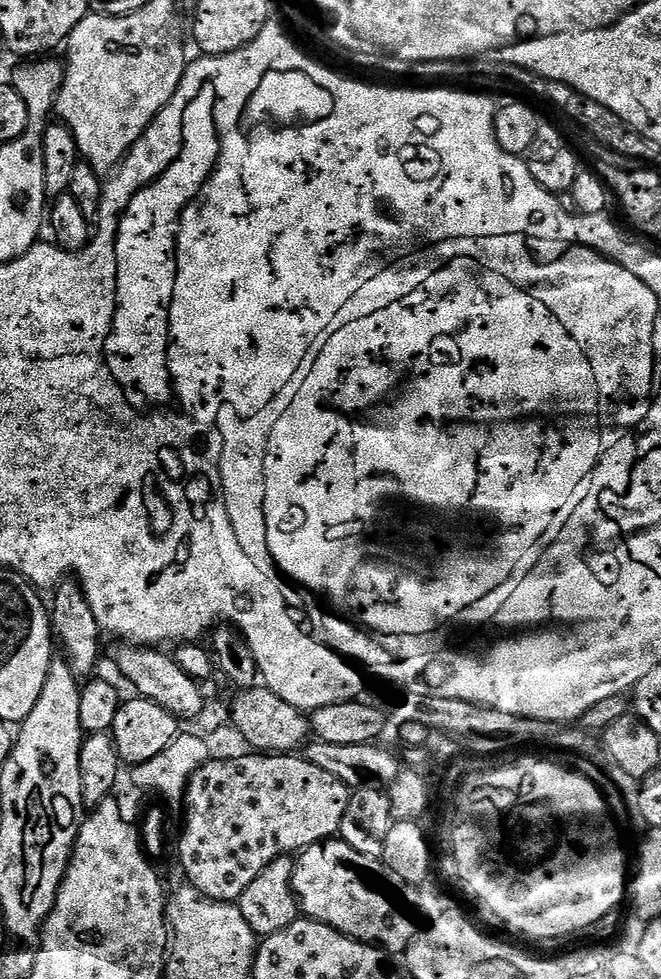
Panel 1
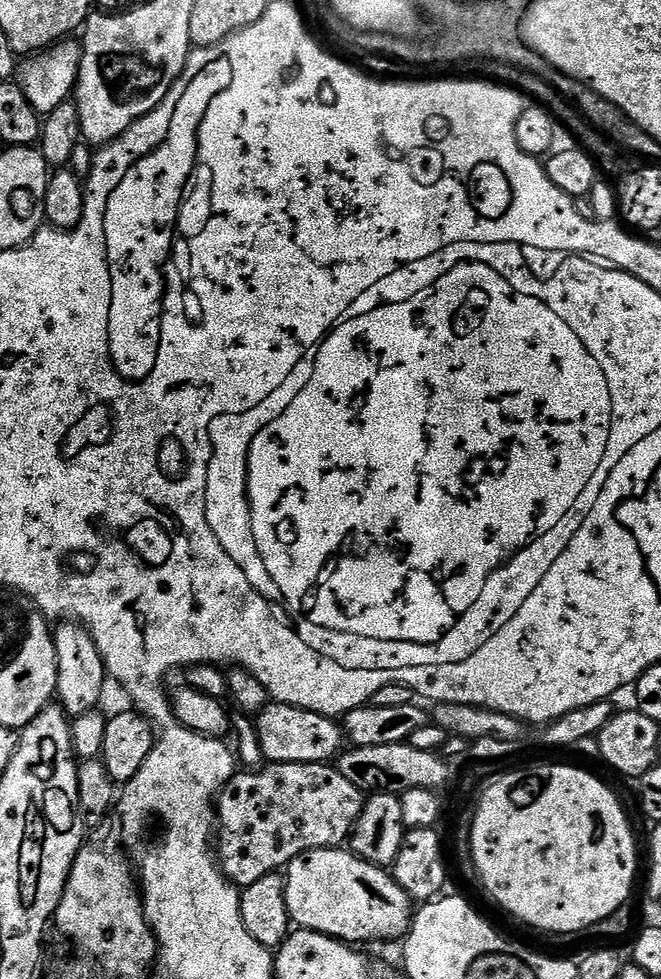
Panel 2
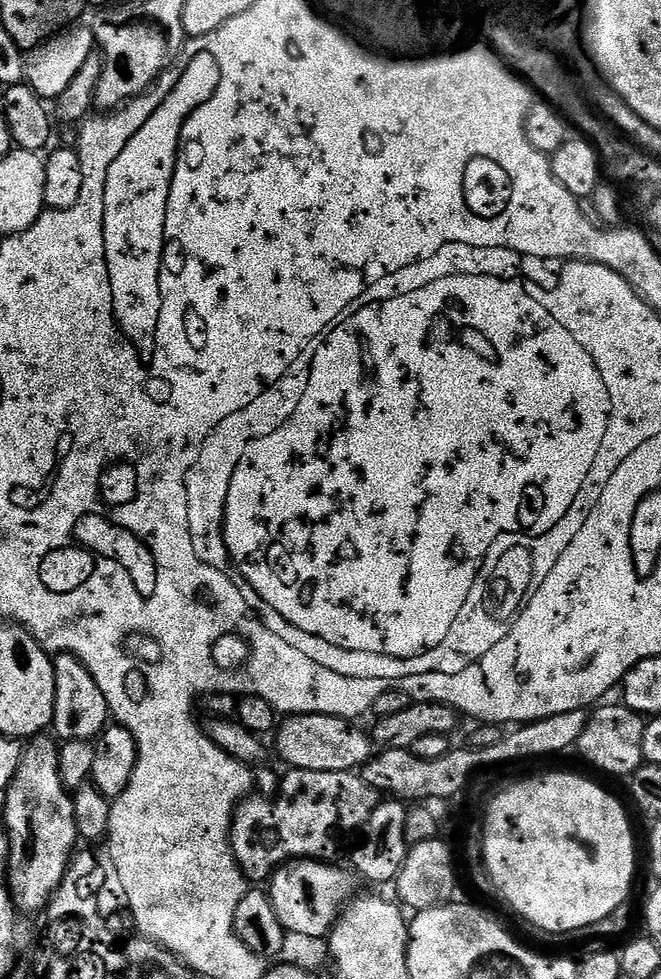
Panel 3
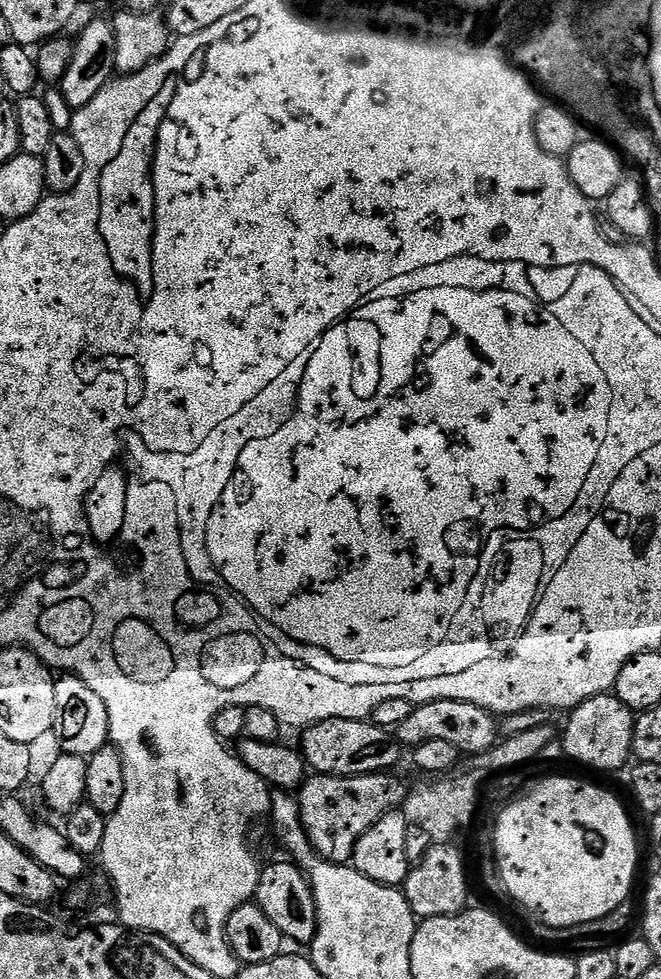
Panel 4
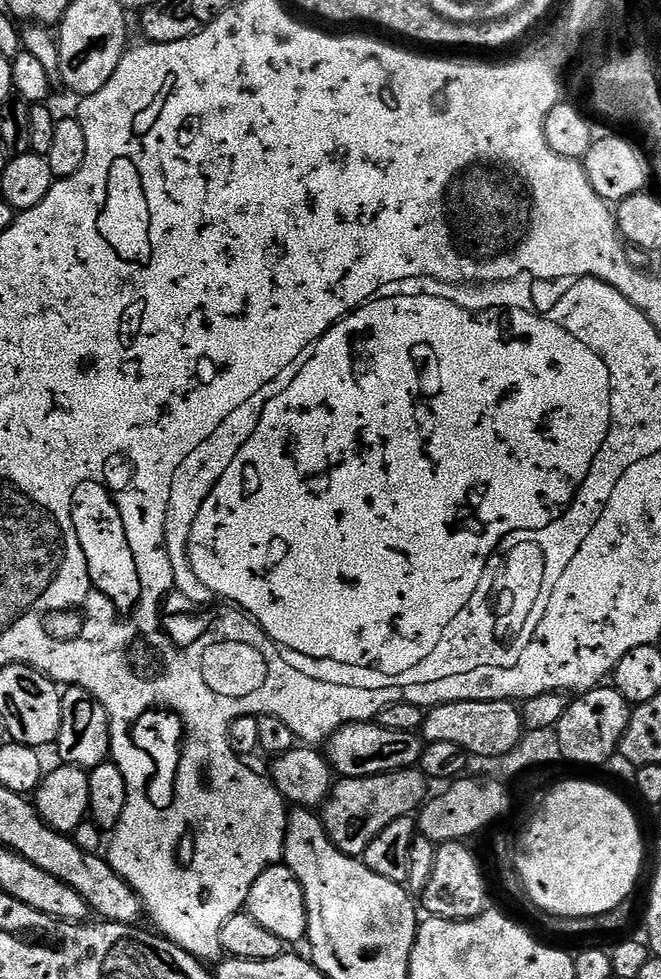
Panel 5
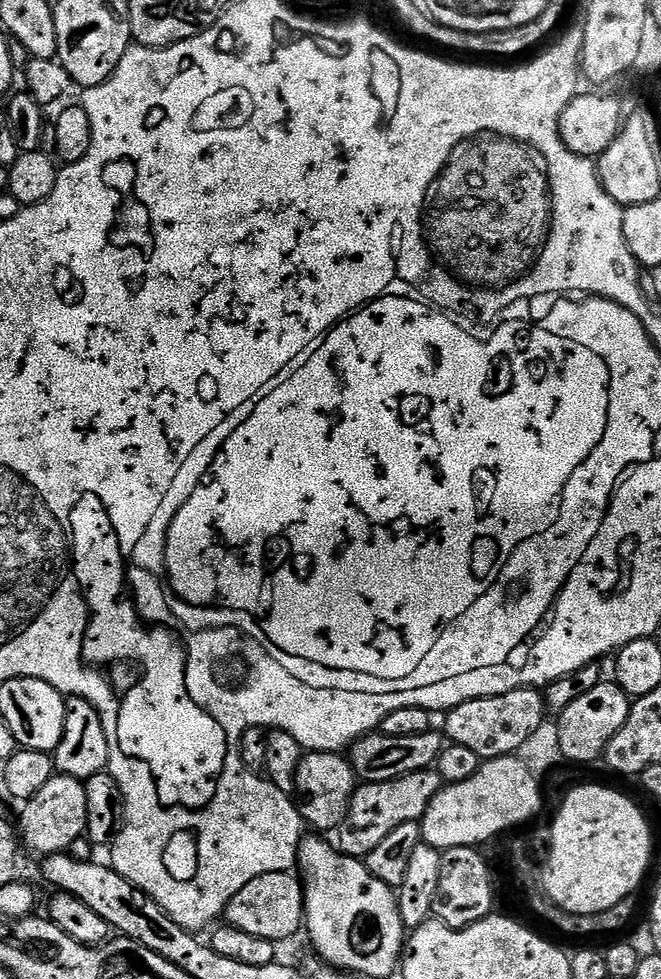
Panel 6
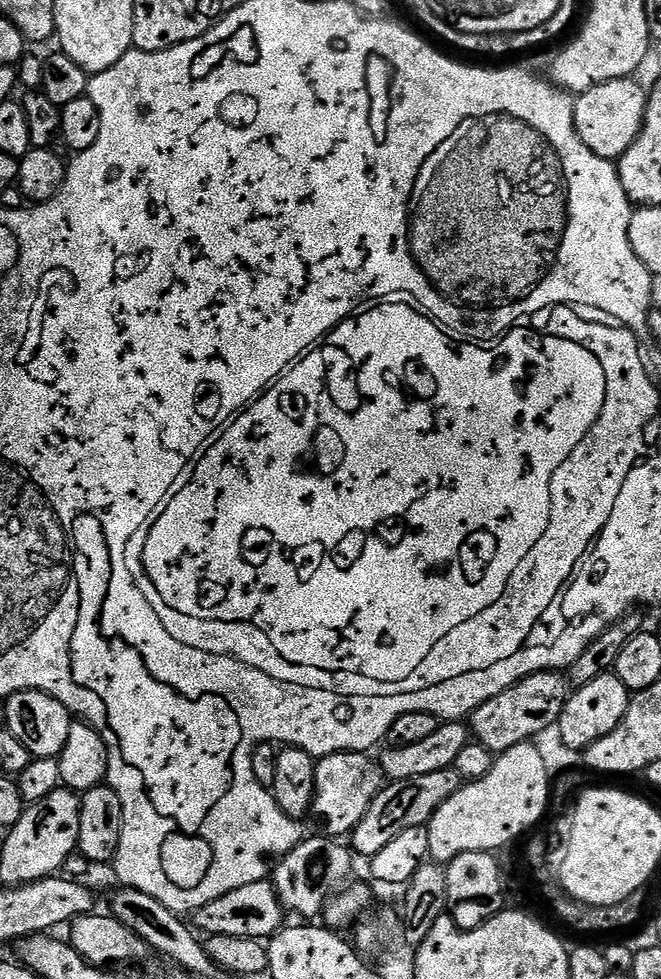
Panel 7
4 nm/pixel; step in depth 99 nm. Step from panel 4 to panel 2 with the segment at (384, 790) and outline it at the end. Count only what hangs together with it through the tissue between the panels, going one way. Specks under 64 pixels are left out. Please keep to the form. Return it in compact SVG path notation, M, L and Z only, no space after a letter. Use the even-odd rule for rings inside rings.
M265 763L264 767L257 772L237 771L229 782L219 792L218 799L214 805L215 815L218 817L218 835L214 840L214 852L218 857L218 863L224 877L232 881L237 888L243 890L249 888L254 882L258 882L258 878L266 878L271 872L283 869L294 859L304 852L309 852L315 848L334 848L343 845L345 841L352 835L352 828L356 824L356 820L362 814L364 809L365 793L358 790L358 786L354 786L347 778L342 778L339 767L333 766L331 763L326 764L274 764Z

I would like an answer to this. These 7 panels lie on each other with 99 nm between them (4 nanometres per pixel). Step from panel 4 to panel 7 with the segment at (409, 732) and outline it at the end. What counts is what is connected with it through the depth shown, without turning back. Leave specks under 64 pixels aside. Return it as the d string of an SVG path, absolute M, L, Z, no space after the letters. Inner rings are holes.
M559 671L535 672L525 680L520 680L514 686L502 690L502 694L490 698L490 702L482 702L482 706L475 708L470 717L471 735L482 746L489 748L493 754L510 750L510 746L518 746L519 744L527 744L535 741L536 736L541 734L546 726L554 726L560 723L560 715L569 695L570 685Z

